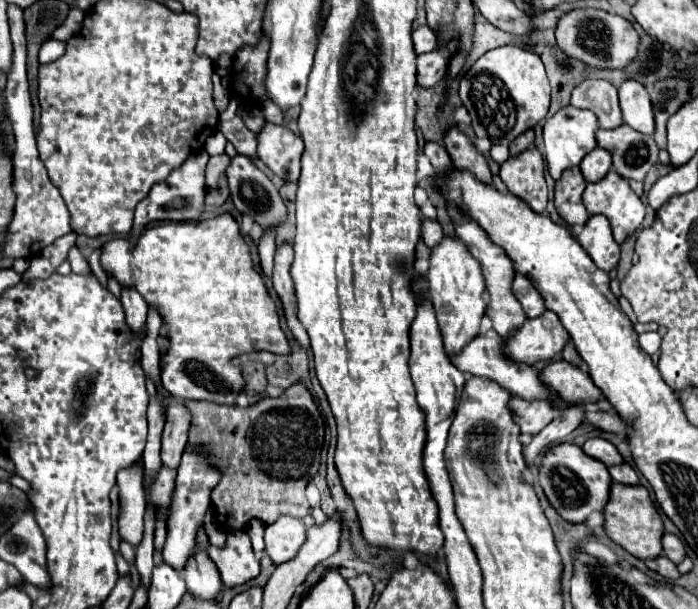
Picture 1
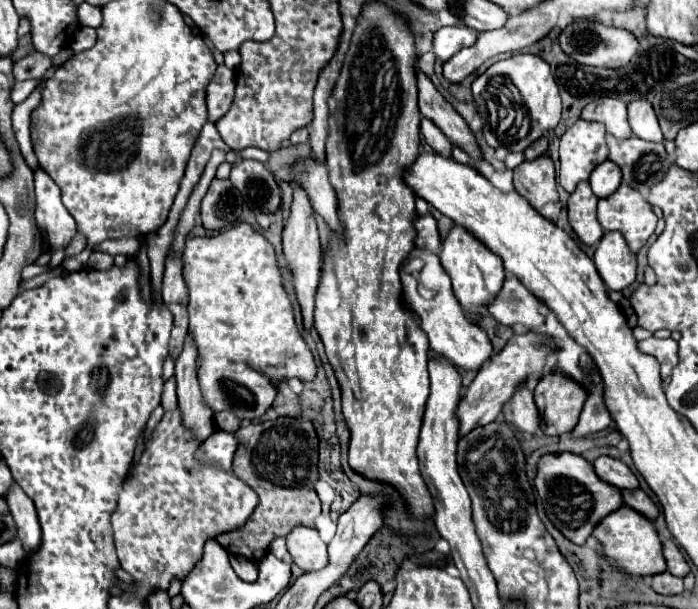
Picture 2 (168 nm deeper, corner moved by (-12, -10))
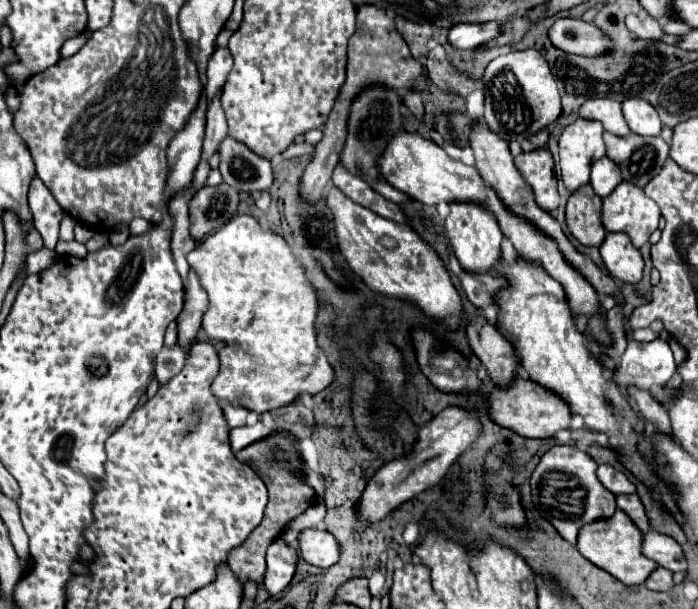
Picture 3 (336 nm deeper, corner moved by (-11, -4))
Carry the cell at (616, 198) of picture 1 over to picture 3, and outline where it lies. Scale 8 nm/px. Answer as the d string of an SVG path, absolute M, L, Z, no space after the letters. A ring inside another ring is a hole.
M623 181L617 189L603 199L603 227L611 233L623 231L639 249L659 225L661 211L639 187Z

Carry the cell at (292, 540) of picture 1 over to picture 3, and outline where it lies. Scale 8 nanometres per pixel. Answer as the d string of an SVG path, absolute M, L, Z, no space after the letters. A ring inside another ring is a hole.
M307 529L299 535L301 557L315 567L331 567L339 561L339 543L329 531Z

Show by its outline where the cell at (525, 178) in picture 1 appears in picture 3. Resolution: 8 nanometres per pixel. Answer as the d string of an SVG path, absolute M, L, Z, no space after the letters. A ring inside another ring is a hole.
M535 149L515 157L515 165L523 179L533 187L541 209L555 211L559 205L557 179L553 173L553 157L549 149Z

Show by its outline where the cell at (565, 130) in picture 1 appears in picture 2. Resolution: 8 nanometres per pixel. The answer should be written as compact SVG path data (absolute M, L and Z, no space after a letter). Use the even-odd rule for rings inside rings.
M578 119L560 137L560 185L572 193L580 181L588 181L592 169L608 159L606 129L602 123Z

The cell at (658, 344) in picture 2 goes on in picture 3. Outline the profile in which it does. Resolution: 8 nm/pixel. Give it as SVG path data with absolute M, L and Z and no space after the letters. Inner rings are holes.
M629 341L611 379L619 385L621 391L627 391L629 385L635 385L639 389L651 389L653 385L665 385L675 371L677 365L673 361L673 353L667 341Z

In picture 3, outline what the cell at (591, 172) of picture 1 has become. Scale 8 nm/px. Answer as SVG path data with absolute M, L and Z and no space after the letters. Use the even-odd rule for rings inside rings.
M603 157L593 165L593 169L591 169L591 187L595 189L595 193L601 199L607 197L619 183L621 183L621 171L609 157Z

